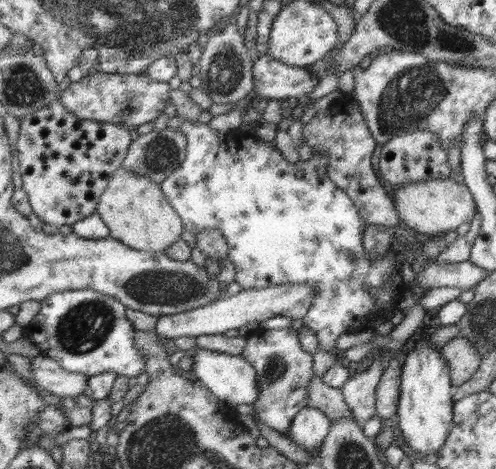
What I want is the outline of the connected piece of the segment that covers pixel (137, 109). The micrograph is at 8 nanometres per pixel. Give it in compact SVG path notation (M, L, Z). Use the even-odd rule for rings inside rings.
M103 73L73 82L61 92L63 106L83 120L95 120L101 123L125 125L136 128L141 124L155 121L159 114L169 105L171 86L167 82L158 82L145 73L120 74Z

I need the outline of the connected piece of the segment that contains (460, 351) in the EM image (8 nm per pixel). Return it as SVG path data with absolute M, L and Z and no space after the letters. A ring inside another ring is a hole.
M461 336L447 341L439 351L449 367L451 386L463 384L479 366L480 358L474 346Z

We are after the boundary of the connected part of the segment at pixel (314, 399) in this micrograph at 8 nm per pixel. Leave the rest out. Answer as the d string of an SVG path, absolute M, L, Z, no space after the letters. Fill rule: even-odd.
M313 374L307 385L307 396L307 406L320 410L330 423L335 422L338 418L352 418L340 389L323 384L323 381Z

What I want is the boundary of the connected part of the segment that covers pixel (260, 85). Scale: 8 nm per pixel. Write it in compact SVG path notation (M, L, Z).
M260 55L252 62L251 75L253 78L253 94L262 99L280 100L297 98L302 94L309 94L315 88L319 78L308 72L307 67L289 67L279 61L273 60L268 55Z

